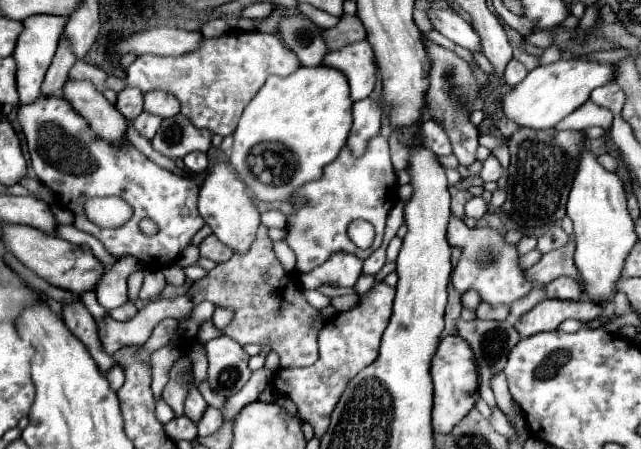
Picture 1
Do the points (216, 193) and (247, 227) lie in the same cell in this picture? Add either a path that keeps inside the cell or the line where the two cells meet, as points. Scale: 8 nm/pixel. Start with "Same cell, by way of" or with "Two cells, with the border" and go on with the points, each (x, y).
Same cell, by way of (231, 209)

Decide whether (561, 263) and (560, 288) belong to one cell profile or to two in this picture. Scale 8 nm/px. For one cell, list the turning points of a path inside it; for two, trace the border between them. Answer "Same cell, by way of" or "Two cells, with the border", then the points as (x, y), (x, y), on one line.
Two cells, with the border (545, 288), (551, 281), (565, 276), (576, 279), (580, 283), (584, 294)

